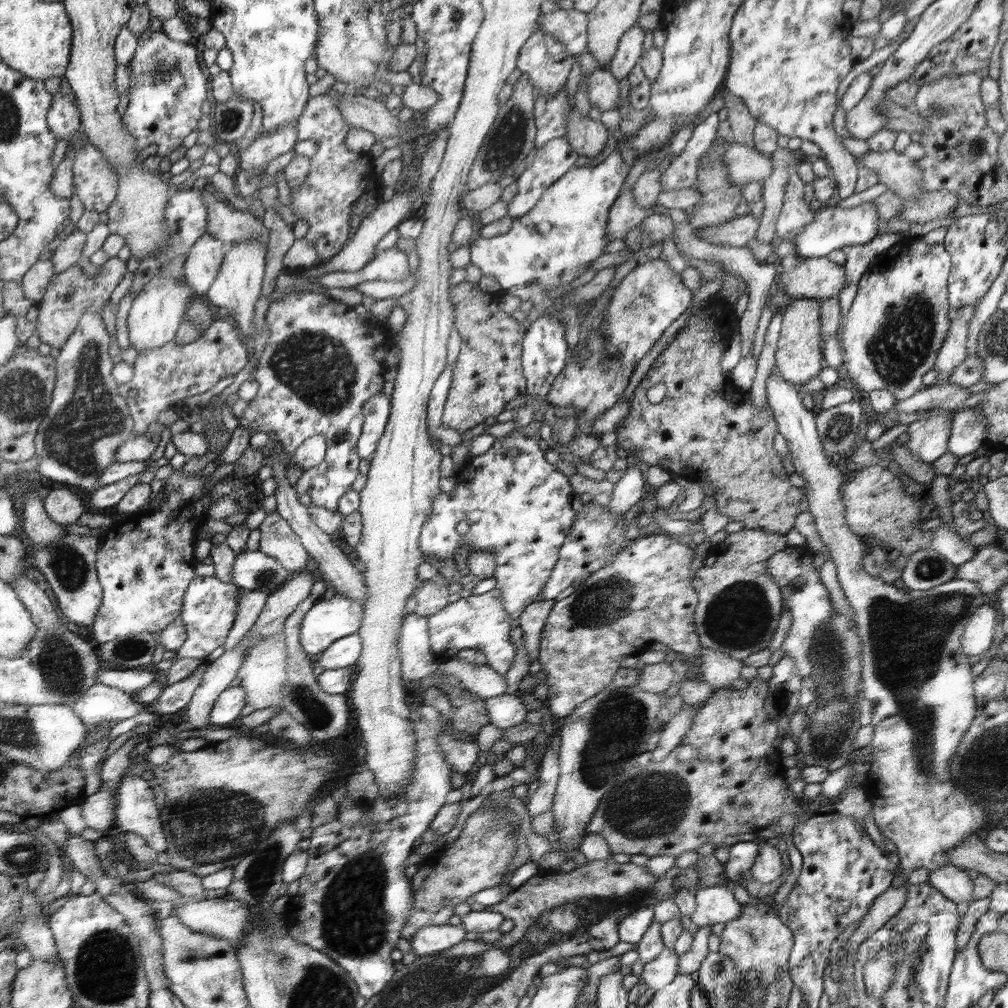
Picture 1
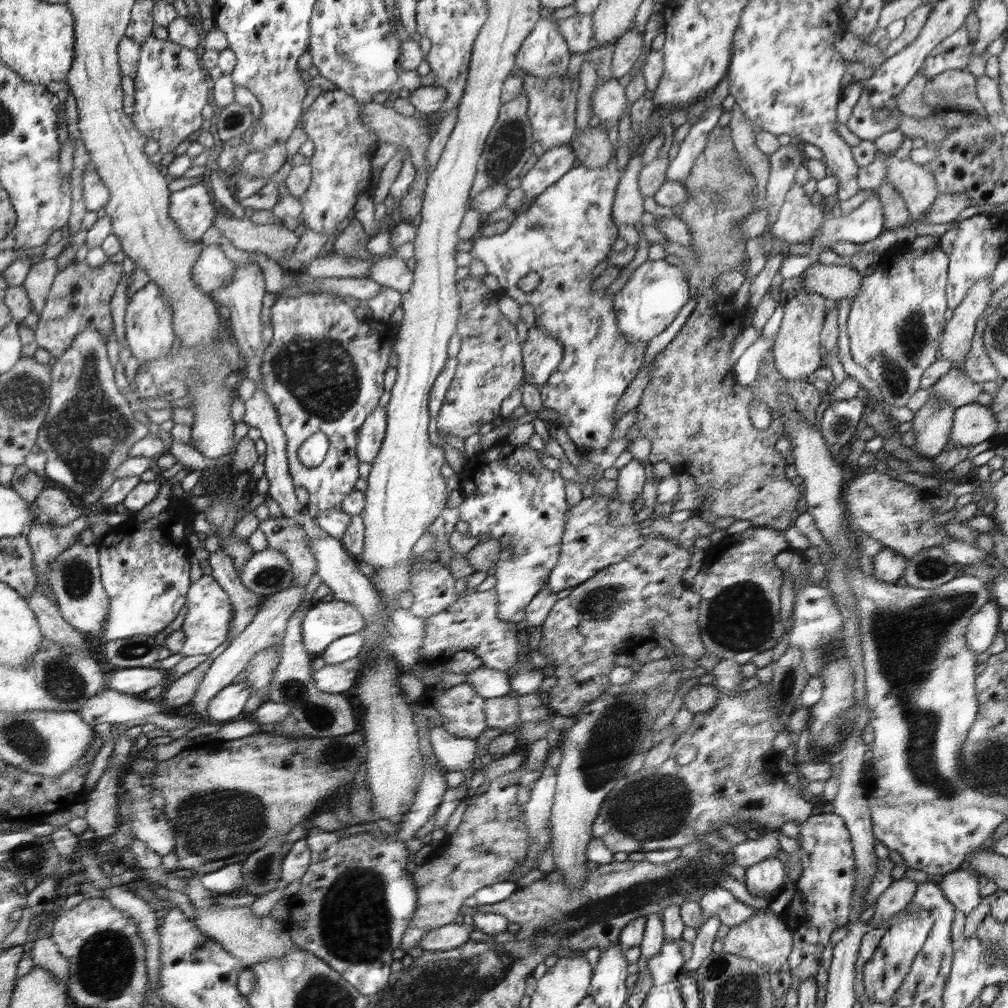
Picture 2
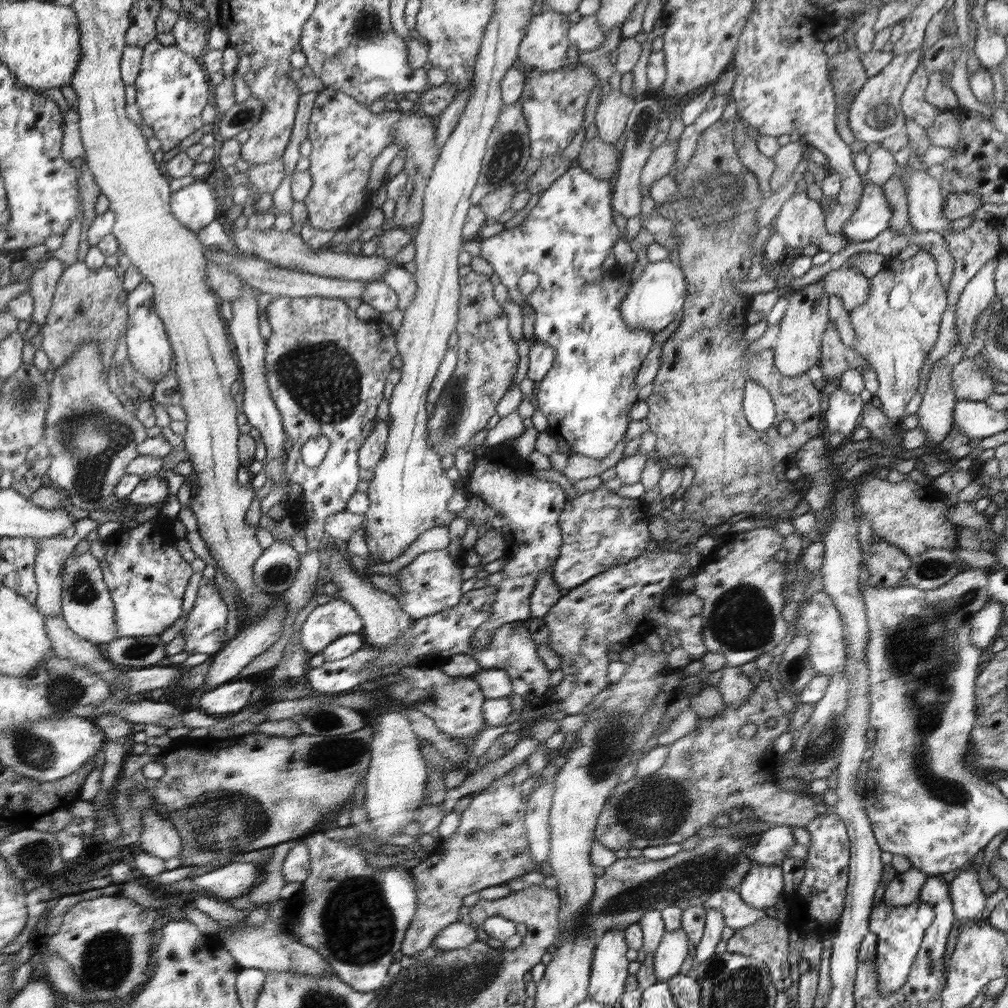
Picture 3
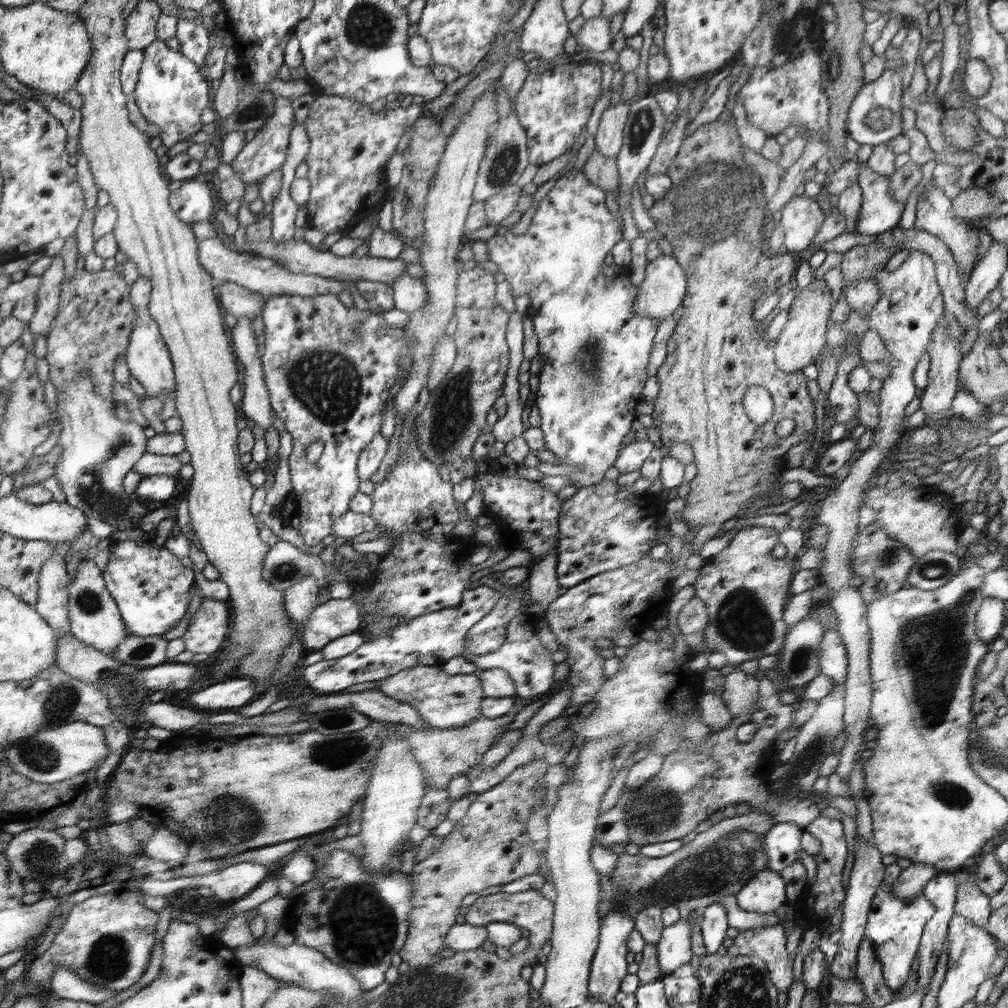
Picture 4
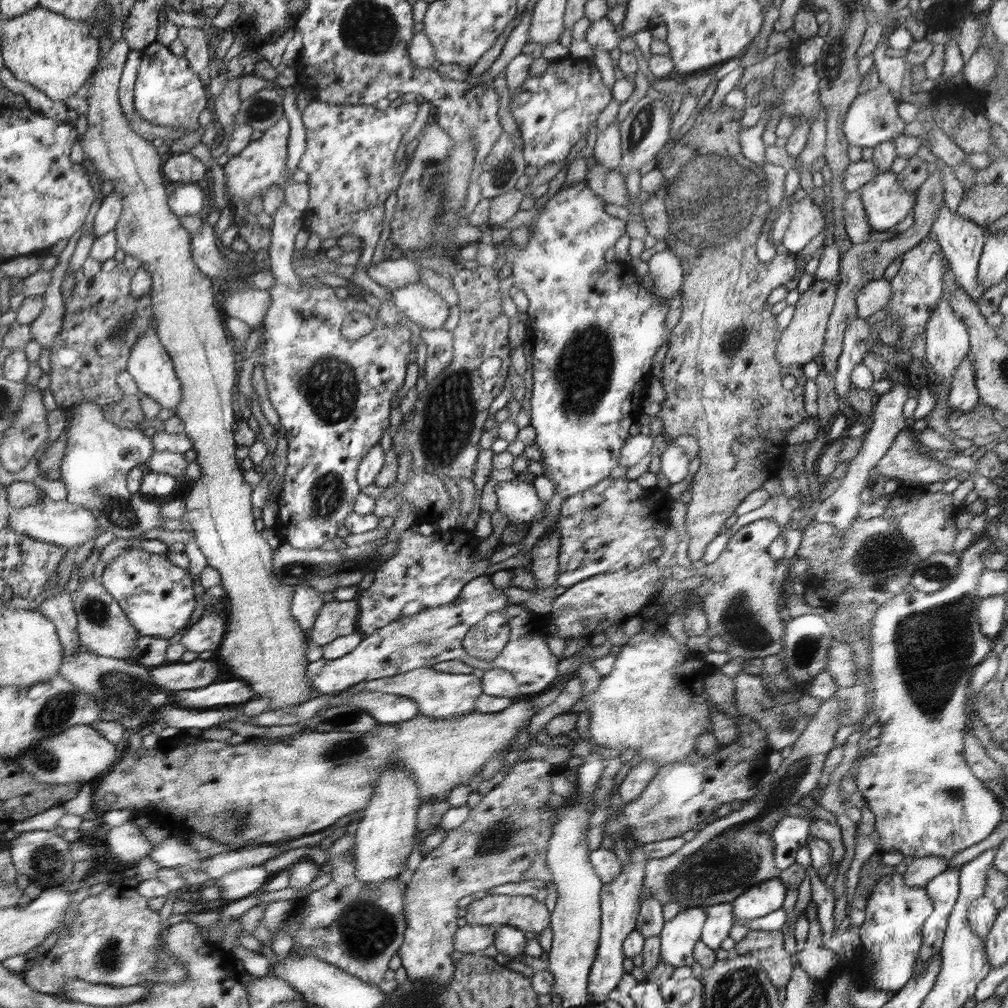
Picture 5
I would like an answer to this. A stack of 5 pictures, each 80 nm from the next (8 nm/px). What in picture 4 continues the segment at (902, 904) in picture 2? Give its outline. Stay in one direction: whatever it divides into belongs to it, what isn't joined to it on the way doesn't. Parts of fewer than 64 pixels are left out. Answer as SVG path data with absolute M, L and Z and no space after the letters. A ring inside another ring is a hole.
M910 863L902 869L898 878L892 884L892 890L897 897L909 899L923 892L927 882L934 878L939 870L924 863Z

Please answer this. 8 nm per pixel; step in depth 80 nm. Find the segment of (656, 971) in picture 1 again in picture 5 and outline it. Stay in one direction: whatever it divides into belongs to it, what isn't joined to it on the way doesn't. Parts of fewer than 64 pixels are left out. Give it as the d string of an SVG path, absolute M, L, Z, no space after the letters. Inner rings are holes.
M684 907L672 920L665 921L659 934L661 940L661 958L674 968L691 966L692 962L695 961L693 950L696 943L700 941L706 919L705 907Z

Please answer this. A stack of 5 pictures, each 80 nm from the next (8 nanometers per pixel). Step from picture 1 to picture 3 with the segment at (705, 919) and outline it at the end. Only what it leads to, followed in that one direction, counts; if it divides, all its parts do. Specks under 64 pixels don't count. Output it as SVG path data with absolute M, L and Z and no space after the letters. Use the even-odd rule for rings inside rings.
M735 890L713 892L709 900L702 904L705 910L716 909L725 915L727 926L733 929L746 928L767 917L764 909L756 908L747 902Z

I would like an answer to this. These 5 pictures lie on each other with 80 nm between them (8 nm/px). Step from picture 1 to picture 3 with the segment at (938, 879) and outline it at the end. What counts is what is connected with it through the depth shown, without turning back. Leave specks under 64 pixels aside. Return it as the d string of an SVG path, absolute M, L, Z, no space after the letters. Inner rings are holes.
M959 871L949 877L955 917L976 922L987 903L987 896L979 883L977 872Z

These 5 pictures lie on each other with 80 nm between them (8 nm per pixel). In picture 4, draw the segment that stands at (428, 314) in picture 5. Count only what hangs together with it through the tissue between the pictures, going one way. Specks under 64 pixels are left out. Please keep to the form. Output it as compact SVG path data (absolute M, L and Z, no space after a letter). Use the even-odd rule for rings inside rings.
M407 272L399 276L392 284L394 308L400 312L412 314L427 304L427 290L422 280Z

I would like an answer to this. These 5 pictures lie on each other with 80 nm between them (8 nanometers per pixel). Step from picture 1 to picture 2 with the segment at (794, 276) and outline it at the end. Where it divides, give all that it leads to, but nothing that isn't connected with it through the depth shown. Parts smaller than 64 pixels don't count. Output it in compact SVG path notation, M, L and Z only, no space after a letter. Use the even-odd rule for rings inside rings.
M816 259L812 261L810 267L801 276L804 281L802 291L820 293L829 303L844 300L845 298L853 301L857 297L857 294L859 294L862 282L862 276L852 266L824 265L818 263Z

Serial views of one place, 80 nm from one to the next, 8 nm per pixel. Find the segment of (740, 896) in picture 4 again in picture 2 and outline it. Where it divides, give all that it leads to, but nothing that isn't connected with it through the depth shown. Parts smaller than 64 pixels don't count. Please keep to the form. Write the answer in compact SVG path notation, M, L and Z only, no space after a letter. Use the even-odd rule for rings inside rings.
M771 856L745 868L745 885L748 894L756 897L769 894L772 897L778 893L786 884L787 870L784 869L784 865L777 856Z

